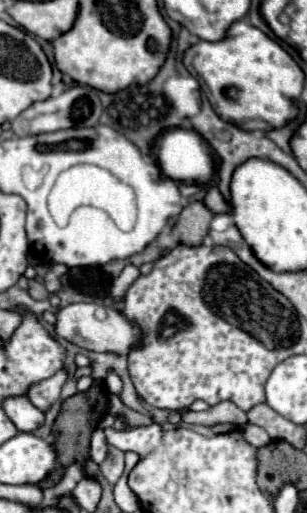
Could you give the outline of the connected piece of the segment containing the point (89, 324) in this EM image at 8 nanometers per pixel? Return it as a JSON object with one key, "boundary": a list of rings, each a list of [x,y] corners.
{"boundary":[[[79,302],[79,304],[69,304],[65,308],[57,310],[57,322],[55,322],[55,334],[63,340],[69,340],[85,350],[93,352],[113,352],[119,356],[127,356],[129,348],[139,342],[141,332],[137,326],[133,326],[119,310],[107,304],[97,304],[97,302]]]}

